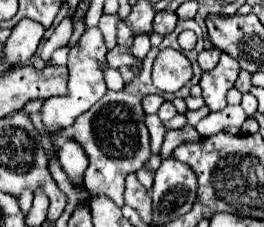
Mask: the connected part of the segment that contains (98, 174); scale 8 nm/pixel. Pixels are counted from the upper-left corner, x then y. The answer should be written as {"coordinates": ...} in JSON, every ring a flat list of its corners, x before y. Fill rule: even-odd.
{"coordinates":[[194,19,178,21,176,29,170,35,166,35,164,41,158,47,152,47,144,61,140,61,138,75,128,87,124,87,122,91,106,91,106,95,92,109,88,109,84,115,80,115,72,127,62,129,62,131,56,133,54,141,56,141,58,147,62,147,64,141,74,139,86,149,90,165,88,165,88,169,84,173,84,185,86,185,86,189,90,191,92,197,104,195,104,197,110,197,118,207,122,207,124,205,124,179,126,179,126,175,142,169,142,165,150,159,150,135,148,135,148,129,144,125,144,109,140,105,140,99,144,95,160,94,165,100,173,101,178,96,177,93,162,93,152,85,150,71,152,71,152,63,154,63,158,51,166,49,166,47,174,47,178,51,182,51,192,61,192,67,194,67,193,77,181,90,181,96,186,96,189,94,190,88,200,81,200,77,204,73,200,69,200,65,196,63,196,55,204,49,202,45,204,45,204,39,202,39,202,31,200,31,198,23],[186,29,192,29,198,35,198,43,196,43,196,47,192,51,180,49,180,45,176,41,178,35,182,31,186,31]]}

